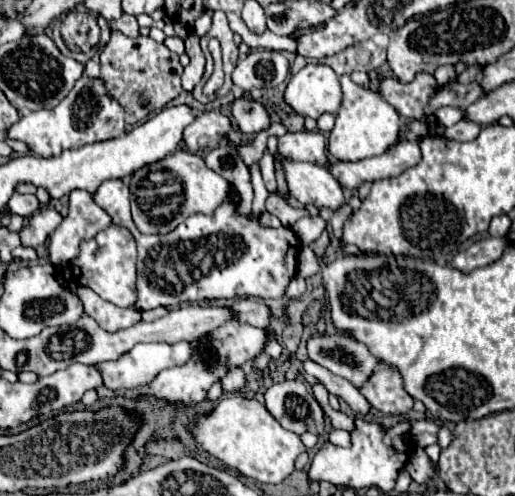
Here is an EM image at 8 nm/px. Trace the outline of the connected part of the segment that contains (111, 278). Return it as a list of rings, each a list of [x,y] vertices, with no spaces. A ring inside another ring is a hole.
[[[110,225],[96,237],[82,243],[80,255],[72,259],[72,273],[80,285],[90,287],[102,299],[118,307],[134,307],[136,303],[136,241],[128,229]]]

